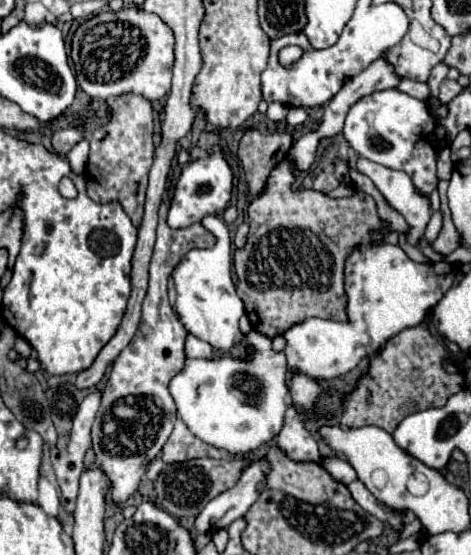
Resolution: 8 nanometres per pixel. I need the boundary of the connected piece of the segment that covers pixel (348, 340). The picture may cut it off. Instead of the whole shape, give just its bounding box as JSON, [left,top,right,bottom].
[283,243,455,381]

